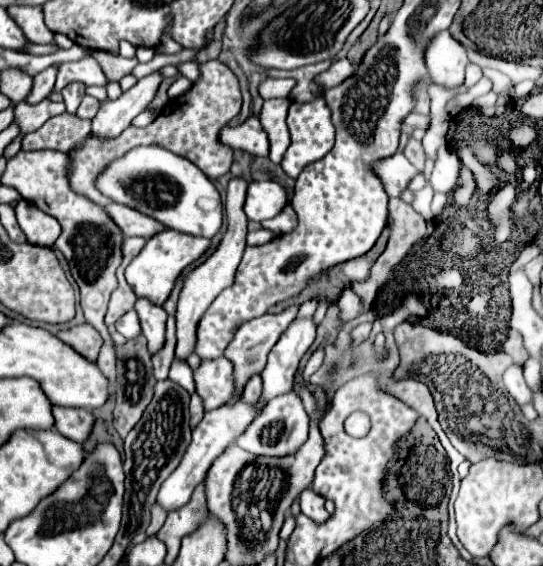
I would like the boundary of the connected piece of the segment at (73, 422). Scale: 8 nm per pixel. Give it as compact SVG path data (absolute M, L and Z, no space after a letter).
M54 407L52 409L56 419L56 431L72 441L84 443L94 427L94 415L88 409L68 409L68 407Z

